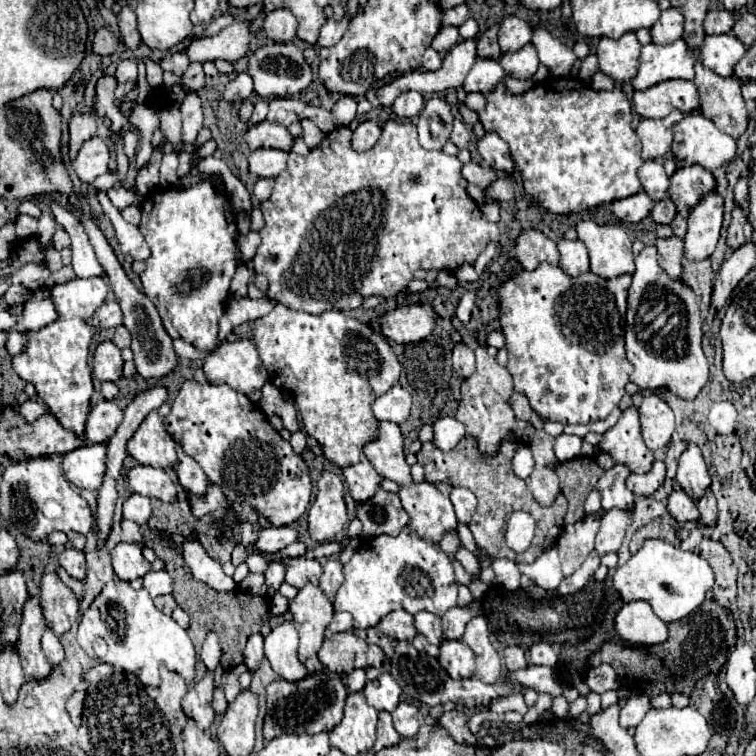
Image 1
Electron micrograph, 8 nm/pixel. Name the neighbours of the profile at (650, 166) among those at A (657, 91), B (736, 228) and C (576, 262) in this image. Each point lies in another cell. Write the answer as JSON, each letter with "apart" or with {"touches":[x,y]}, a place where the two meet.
{"A":"apart","B":"apart","C":"apart"}

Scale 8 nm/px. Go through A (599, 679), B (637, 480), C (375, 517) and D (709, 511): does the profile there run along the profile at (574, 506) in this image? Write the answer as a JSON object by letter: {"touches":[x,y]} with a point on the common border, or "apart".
{"A":"apart","B":"apart","C":"apart","D":"apart"}

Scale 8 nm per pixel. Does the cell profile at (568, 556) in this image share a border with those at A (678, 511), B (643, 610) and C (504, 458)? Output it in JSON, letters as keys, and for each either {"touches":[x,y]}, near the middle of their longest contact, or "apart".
{"A":"apart","B":"apart","C":{"touches":[560,535]}}

